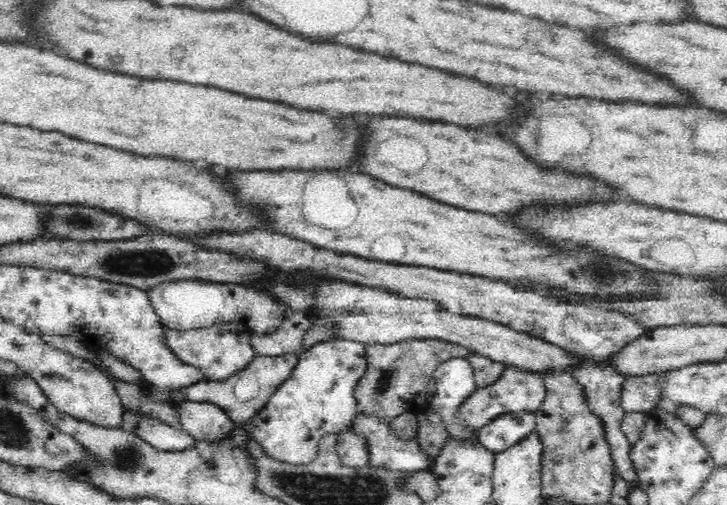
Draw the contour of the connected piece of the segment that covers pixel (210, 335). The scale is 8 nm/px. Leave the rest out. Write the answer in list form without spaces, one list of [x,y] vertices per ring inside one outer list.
[[[218,323],[205,329],[187,331],[166,328],[165,341],[178,358],[200,369],[205,374],[206,380],[225,381],[244,370],[245,366],[258,355],[251,342],[252,334],[253,332],[243,323]]]

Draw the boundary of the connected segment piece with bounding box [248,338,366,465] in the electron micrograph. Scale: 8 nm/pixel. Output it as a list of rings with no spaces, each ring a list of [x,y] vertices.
[[[342,338],[320,342],[302,350],[297,367],[291,377],[284,381],[270,397],[268,405],[248,424],[249,434],[259,442],[274,460],[293,465],[310,464],[319,451],[321,438],[325,434],[339,434],[351,426],[356,414],[354,387],[366,370],[366,345],[356,340]]]

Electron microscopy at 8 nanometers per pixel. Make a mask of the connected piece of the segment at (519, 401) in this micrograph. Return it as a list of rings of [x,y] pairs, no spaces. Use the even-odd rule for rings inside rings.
[[[506,367],[502,376],[494,384],[477,388],[474,394],[465,398],[458,417],[464,418],[465,426],[470,430],[478,431],[483,426],[490,424],[494,418],[504,413],[534,413],[538,411],[545,401],[547,388],[542,374]]]

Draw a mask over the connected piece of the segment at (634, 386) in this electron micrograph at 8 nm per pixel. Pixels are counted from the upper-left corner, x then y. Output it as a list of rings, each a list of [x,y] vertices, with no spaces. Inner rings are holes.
[[[664,373],[646,375],[644,377],[626,377],[621,396],[622,406],[626,413],[648,413],[654,409],[660,398],[662,376]]]

